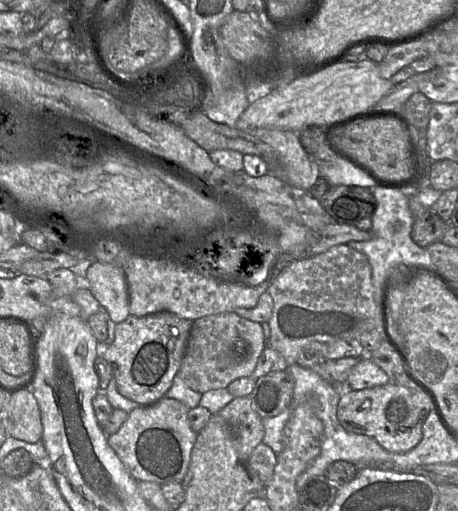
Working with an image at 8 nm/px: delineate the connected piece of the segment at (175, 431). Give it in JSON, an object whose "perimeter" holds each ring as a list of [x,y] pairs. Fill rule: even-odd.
{"perimeter":[[[163,397],[154,404],[133,409],[118,432],[108,435],[109,445],[135,480],[159,485],[183,481],[197,439],[188,420],[189,410],[176,399]]]}

